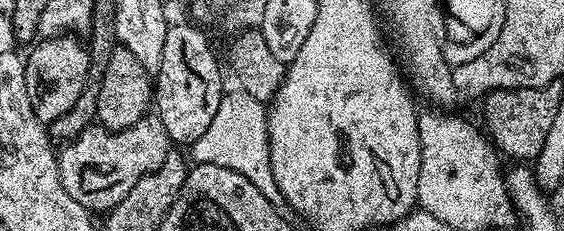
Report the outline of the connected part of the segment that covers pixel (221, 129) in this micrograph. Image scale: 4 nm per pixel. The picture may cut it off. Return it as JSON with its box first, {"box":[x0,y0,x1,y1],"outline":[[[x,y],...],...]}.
{"box":[192,87,283,207],"outline":[[[234,87],[231,93],[230,90],[223,92],[216,119],[212,119],[208,131],[204,131],[204,135],[194,141],[192,152],[195,157],[193,160],[199,165],[226,165],[232,171],[244,175],[244,179],[248,179],[248,183],[252,183],[256,191],[264,195],[264,199],[278,207],[283,204],[283,199],[272,173],[267,116],[267,106],[252,99],[248,91]]]}

